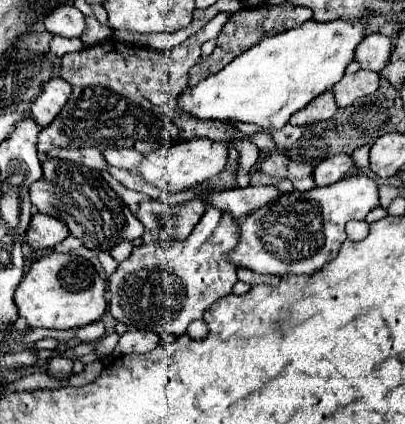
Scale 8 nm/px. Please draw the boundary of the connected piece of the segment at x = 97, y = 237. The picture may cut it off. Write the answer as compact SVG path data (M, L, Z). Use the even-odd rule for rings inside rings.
M46 158L44 160L44 176L28 188L30 202L38 212L48 216L60 218L72 236L80 238L86 248L90 250L110 250L112 244L120 242L120 238L142 236L144 226L138 218L120 202L120 198L112 192L112 188L104 182L104 178L76 162L60 160L60 158Z

